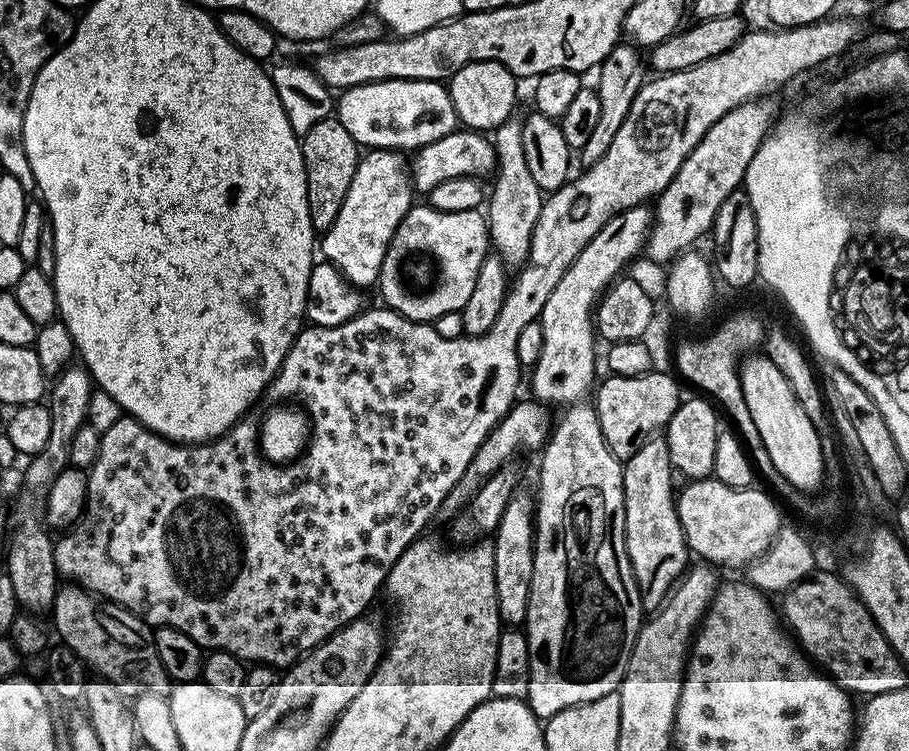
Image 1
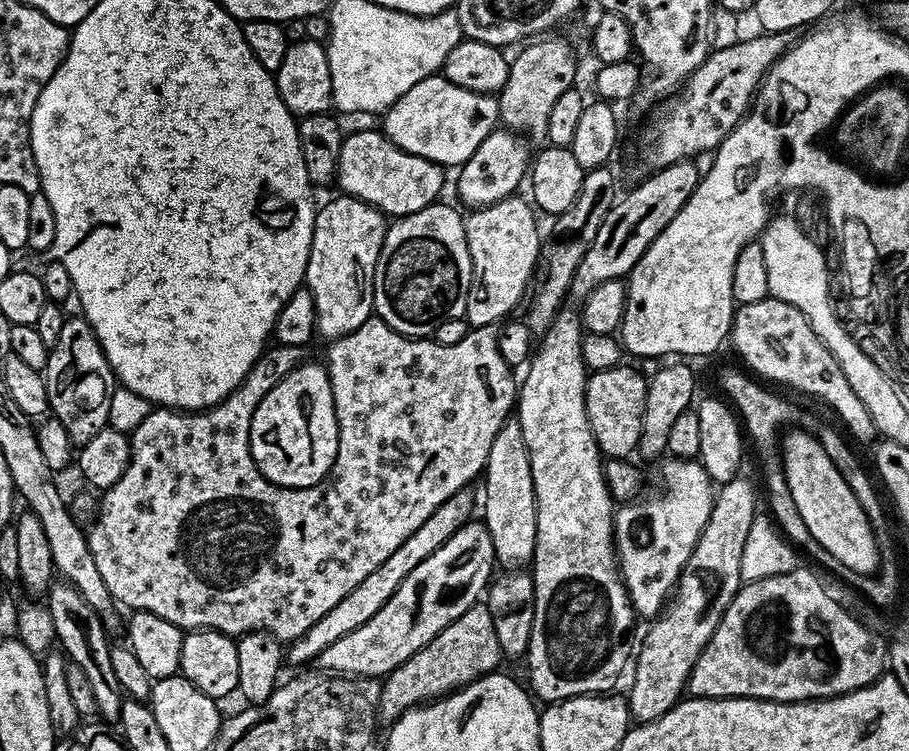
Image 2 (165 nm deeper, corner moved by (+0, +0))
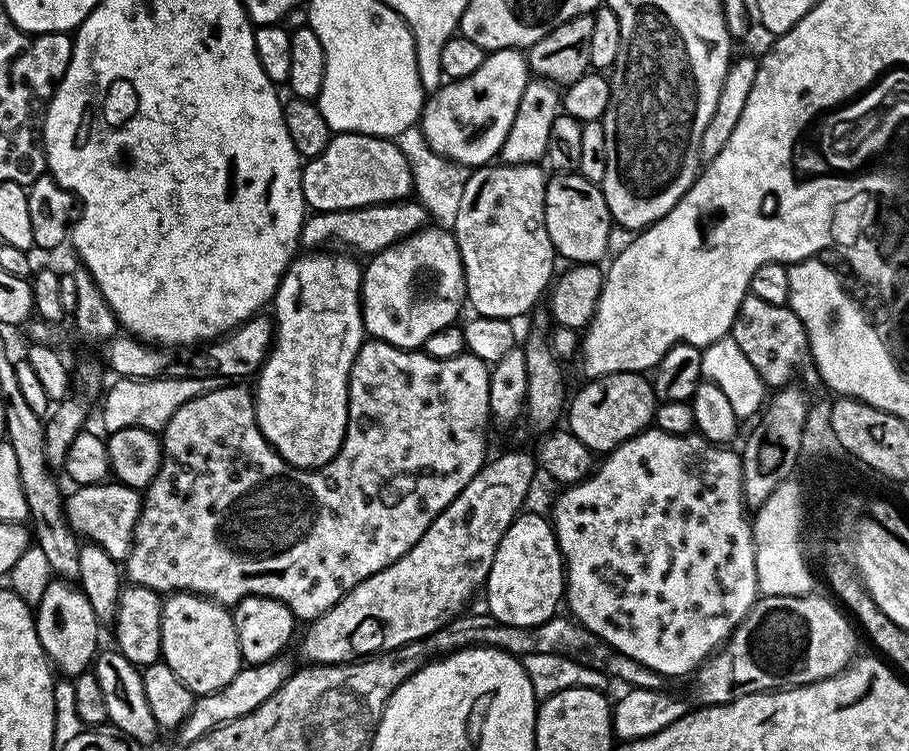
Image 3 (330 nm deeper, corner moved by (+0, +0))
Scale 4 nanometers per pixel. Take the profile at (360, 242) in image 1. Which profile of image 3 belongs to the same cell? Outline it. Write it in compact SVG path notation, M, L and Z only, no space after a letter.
M297 255L284 272L274 297L276 339L254 380L256 421L285 465L293 468L320 468L338 454L348 425L348 375L360 345L366 339L364 310L360 306L362 264L351 255Z

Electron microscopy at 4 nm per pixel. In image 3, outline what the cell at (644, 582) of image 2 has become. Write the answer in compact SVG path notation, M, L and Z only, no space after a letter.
M649 427L647 430L640 432L636 436L631 436L626 442L622 442L618 447L612 449L597 463L593 472L587 476L586 479L580 481L578 484L565 487L564 492L556 500L556 505L550 511L550 519L553 528L556 529L556 541L560 547L560 554L564 558L564 566L566 569L566 608L570 613L571 619L575 620L577 624L581 624L586 630L590 630L600 640L605 640L606 643L614 650L618 650L622 654L626 654L626 658L634 658L634 662L642 662L642 666L646 666L655 672L661 672L666 678L672 676L684 676L695 673L696 669L717 651L723 645L724 641L732 635L733 628L742 622L742 618L746 616L748 611L754 606L754 602L758 599L758 589L756 587L756 567L754 566L754 538L752 537L752 520L750 519L749 509L744 502L744 491L742 490L742 462L740 461L740 452L728 446L721 446L712 444L709 440L705 440L699 434L689 434L686 436L679 436L678 434L666 434L656 427Z

